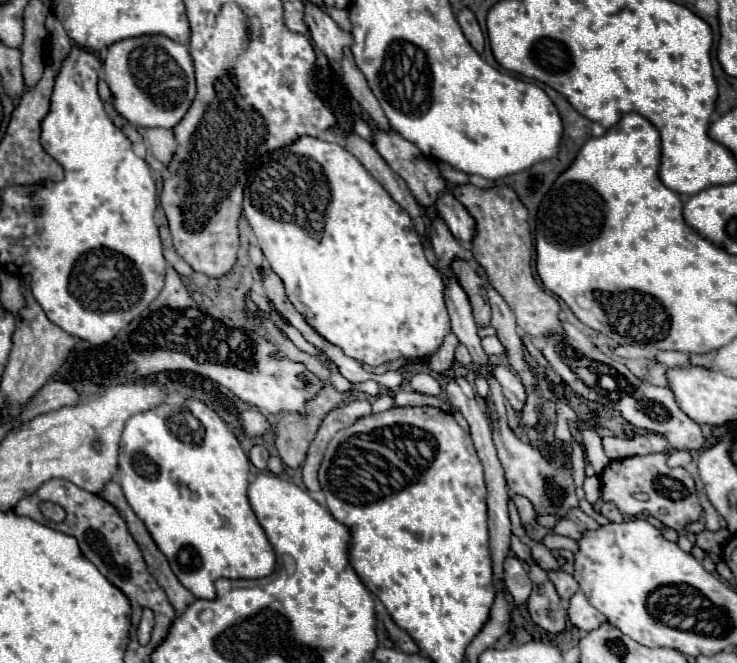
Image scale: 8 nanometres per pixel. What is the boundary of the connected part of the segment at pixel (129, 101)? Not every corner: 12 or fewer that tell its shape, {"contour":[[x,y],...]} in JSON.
{"contour":[[166,35],[112,43],[104,79],[138,127],[174,127],[196,95]]}

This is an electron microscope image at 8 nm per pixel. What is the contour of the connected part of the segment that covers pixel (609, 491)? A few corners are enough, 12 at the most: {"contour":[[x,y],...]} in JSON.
{"contour":[[668,453],[610,461],[602,499],[680,535],[698,521],[696,483]]}

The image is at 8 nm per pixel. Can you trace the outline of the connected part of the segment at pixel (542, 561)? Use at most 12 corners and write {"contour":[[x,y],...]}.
{"contour":[[534,543],[534,563],[546,569],[560,569],[558,561],[552,557],[544,545]]}

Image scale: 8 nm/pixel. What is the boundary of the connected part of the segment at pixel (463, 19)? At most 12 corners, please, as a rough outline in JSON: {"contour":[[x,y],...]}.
{"contour":[[462,9],[456,19],[464,37],[478,53],[484,51],[484,35],[474,13]]}

